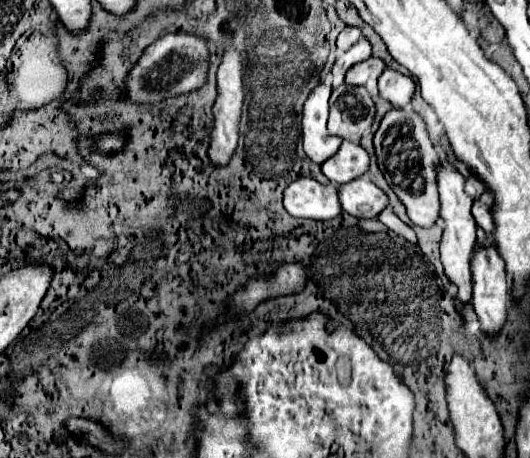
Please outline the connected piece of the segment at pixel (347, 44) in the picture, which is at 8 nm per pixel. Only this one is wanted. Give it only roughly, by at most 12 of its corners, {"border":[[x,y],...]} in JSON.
{"border":[[346,27],[338,35],[338,53],[350,49],[360,37],[360,29]]}

